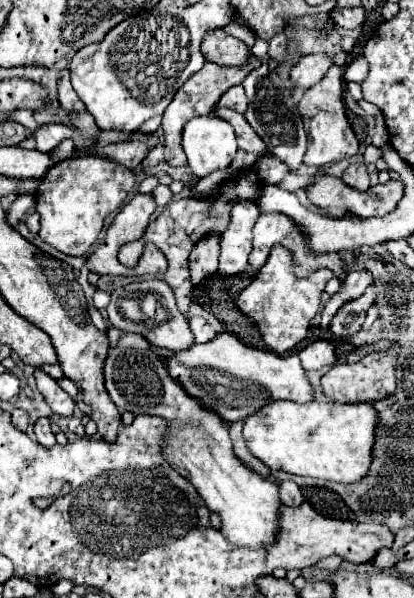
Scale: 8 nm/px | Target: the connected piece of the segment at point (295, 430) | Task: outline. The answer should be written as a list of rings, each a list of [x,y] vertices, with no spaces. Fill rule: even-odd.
[[[271,402],[245,418],[243,436],[249,452],[271,470],[353,484],[361,482],[369,474],[379,422],[377,418],[379,414],[369,402]]]

